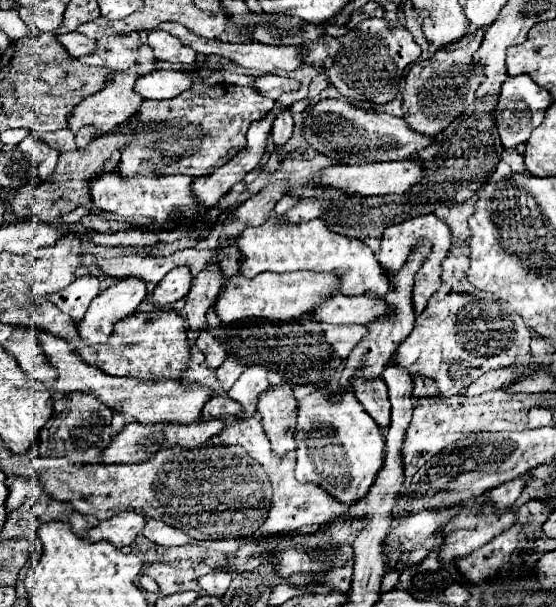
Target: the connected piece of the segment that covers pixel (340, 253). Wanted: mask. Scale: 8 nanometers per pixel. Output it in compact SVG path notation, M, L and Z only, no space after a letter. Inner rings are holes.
M270 215L262 225L258 227L246 227L238 239L234 239L234 245L242 253L240 259L240 275L252 279L256 273L262 271L298 271L298 269L310 269L310 271L330 271L342 275L340 293L344 295L364 295L364 293L376 293L378 297L386 293L386 273L376 261L374 253L366 243L360 239L350 239L346 235L338 235L326 227L324 219L312 219L306 223L286 223L278 215Z

